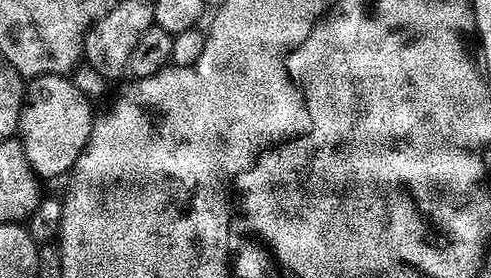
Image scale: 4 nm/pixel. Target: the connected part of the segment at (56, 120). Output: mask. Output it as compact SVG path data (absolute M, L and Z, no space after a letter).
M43 74L31 79L24 92L18 137L26 148L30 168L41 180L67 175L78 156L82 156L86 140L90 140L94 109L72 80L62 74Z

